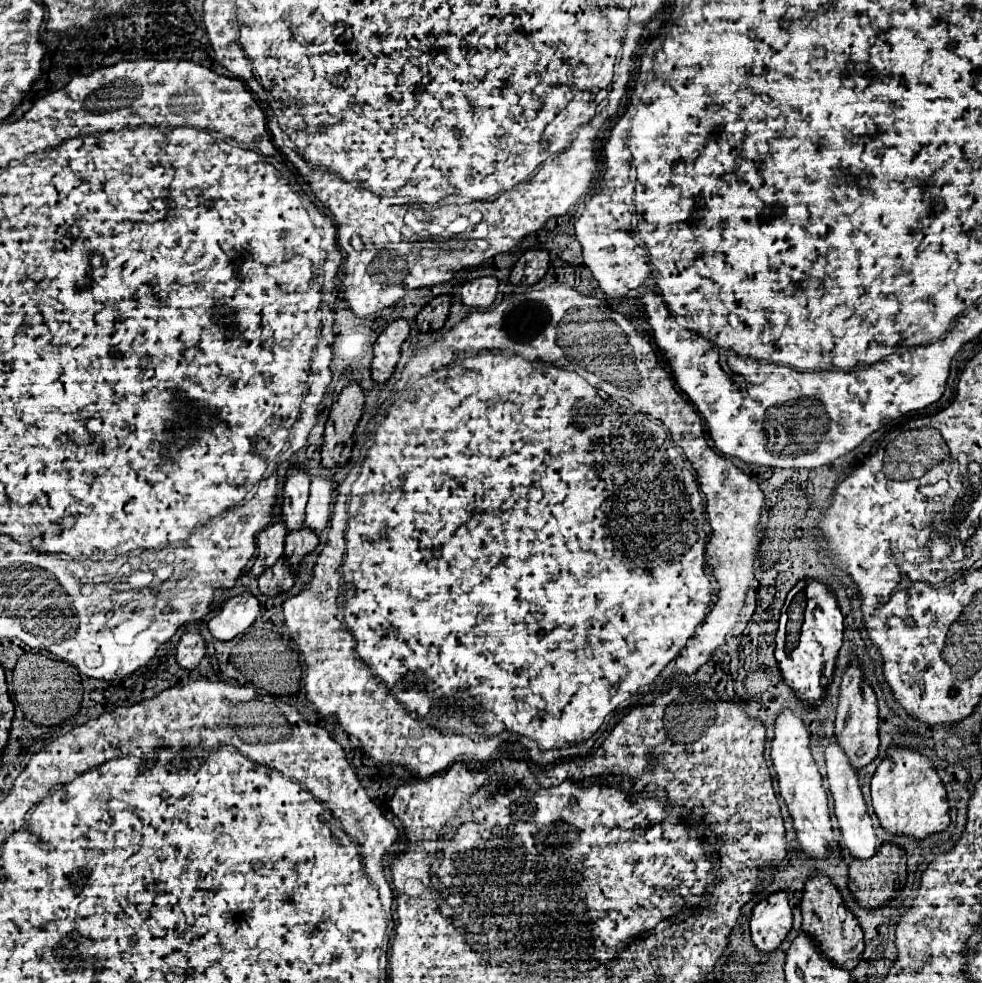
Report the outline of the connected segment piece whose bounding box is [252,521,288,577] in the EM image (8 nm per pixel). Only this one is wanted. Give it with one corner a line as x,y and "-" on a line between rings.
276,521
272,527
266,527
258,533
258,555
252,565
252,573
258,577
266,567
272,567
278,557
284,553
284,537
286,537
286,523

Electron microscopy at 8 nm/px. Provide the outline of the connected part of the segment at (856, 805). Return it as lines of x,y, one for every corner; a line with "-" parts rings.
830,737
830,743
824,749
824,757
826,757
826,769
828,769
828,783
830,783
830,793
834,799
834,813
842,831
842,839
846,843
846,847
850,849
852,857
858,859
868,859
874,855
874,849
878,847
878,839
872,827
872,819
868,815
868,807
858,783
858,775
854,771
854,767
850,765
846,753
842,751
842,747
838,745
836,737

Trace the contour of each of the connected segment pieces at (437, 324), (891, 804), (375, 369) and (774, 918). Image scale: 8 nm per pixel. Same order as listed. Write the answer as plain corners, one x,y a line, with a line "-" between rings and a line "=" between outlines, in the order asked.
438,295
438,297
434,297
418,313
418,317
416,317
418,329
420,331
434,331
434,329
444,327
444,321
448,317
450,307
452,307
452,297
450,295
=
892,743
874,773
870,787
872,807
880,819
880,825
890,833
906,833
916,839
924,839
930,833
946,829
950,823
942,779
938,777
934,763
918,749
=
396,319
388,323
388,327
380,333
374,343
374,361
372,361
372,379
384,383
390,379
398,359
400,359
400,345
408,337
410,323
408,319
=
786,891
766,895
752,909
750,933
760,951
774,951
792,927
792,909
788,905

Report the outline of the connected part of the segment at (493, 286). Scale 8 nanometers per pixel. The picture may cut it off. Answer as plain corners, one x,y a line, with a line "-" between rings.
478,277
478,279
466,281
462,285
462,303
468,307
486,309
494,303
496,291
498,291
496,277

